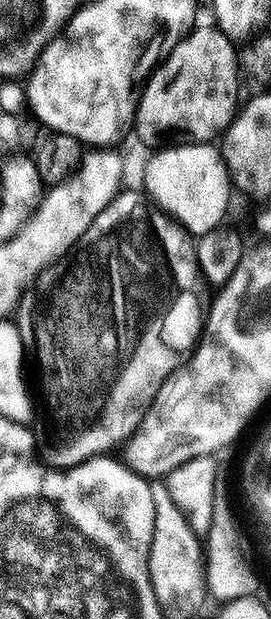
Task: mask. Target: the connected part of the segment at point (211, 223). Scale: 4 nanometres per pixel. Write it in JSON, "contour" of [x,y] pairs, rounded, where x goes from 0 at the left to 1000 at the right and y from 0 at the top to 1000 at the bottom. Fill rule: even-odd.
{"contour":[[[771,231],[653,233],[561,252],[531,273],[531,299],[550,320],[594,339],[734,383],[793,372],[838,352],[856,307],[852,284],[823,246]]]}

